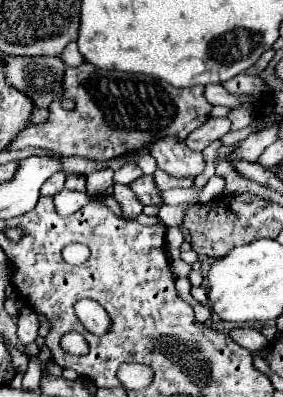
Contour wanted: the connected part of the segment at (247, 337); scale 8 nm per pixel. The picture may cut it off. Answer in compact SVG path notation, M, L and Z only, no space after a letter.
M233 329L229 335L231 335L231 339L233 339L235 343L239 343L239 345L245 347L245 349L249 349L251 353L255 353L255 351L259 351L263 345L267 345L265 335L259 333L259 331L255 331L255 329Z

